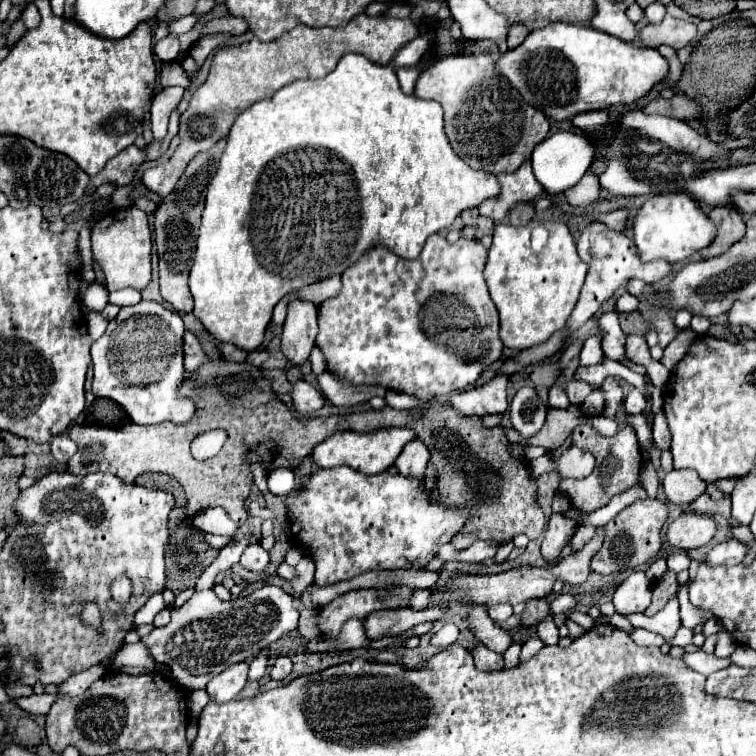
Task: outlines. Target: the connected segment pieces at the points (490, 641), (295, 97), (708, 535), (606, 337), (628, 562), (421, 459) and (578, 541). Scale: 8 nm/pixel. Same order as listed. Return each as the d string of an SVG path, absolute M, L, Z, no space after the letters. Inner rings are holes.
M474 606L472 614L466 620L470 622L470 630L480 638L480 642L484 646L488 646L490 650L494 650L496 654L504 654L508 650L508 646L514 642L512 636L506 630L498 628L490 620L490 616L488 616L484 606Z
M346 54L340 58L334 72L320 80L296 80L282 90L278 90L274 96L264 98L244 110L232 130L226 138L228 144L224 148L224 154L220 158L220 166L214 174L214 178L208 184L206 194L206 208L202 212L202 224L198 234L198 246L194 264L190 268L188 286L194 296L194 316L204 324L204 328L218 340L218 342L232 342L240 346L242 350L256 350L264 342L266 328L272 318L272 310L280 298L284 298L288 292L300 290L306 284L320 282L324 278L330 278L334 274L342 274L346 268L350 268L364 252L368 252L374 246L388 248L400 258L414 260L426 242L430 234L436 234L444 228L450 228L456 216L468 208L480 206L488 198L496 198L500 194L500 184L494 174L480 172L468 168L464 160L460 160L446 134L444 134L444 122L442 122L442 110L438 102L432 100L420 100L416 96L408 96L400 90L398 78L390 66L378 66L370 62L368 58L360 54Z
M684 512L668 526L668 542L682 550L692 550L706 546L716 534L718 522L712 516L702 516L694 512Z
M606 312L600 318L600 330L602 330L602 352L610 360L622 362L626 358L626 334L622 332L618 324L618 314Z
M646 498L646 500L634 502L632 506L624 508L614 520L606 524L604 528L606 538L596 558L592 558L592 570L598 574L614 574L620 570L628 570L628 568L634 570L638 566L648 564L662 546L660 532L662 532L666 518L668 518L668 506L660 500Z
M414 438L414 440L410 440L410 442L404 446L404 450L402 450L400 456L396 458L396 464L394 464L394 466L398 468L398 472L422 480L424 474L426 474L428 458L430 458L430 454L428 454L426 444L424 444L422 440Z
M580 526L574 534L574 538L570 540L570 546L574 550L580 550L580 546L584 546L584 542L588 542L588 538L592 538L592 534L594 534L592 526Z

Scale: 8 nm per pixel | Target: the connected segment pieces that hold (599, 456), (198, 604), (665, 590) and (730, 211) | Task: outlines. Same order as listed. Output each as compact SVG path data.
M622 406L616 410L614 420L618 422L618 432L614 436L606 437L598 434L590 422L576 426L572 436L570 436L572 444L576 444L576 448L588 450L596 458L596 468L588 478L578 480L576 484L564 484L564 480L562 480L562 484L560 484L560 490L570 496L572 506L582 510L582 512L594 512L594 510L606 506L614 494L620 494L638 482L638 474L640 474L640 466L642 466L642 454L638 448L636 432L626 422L626 410Z
M266 584L248 596L228 602L220 602L214 590L202 590L194 592L180 608L172 608L172 622L154 628L142 642L148 644L156 662L170 666L174 678L184 688L198 690L206 688L228 666L256 656L264 646L296 630L296 626L298 610L294 608L294 598L274 584Z
M668 570L660 580L656 580L652 604L648 606L648 610L646 610L644 614L646 614L646 616L654 616L658 610L662 610L662 606L668 602L668 598L672 598L672 594L676 594L676 592L678 592L676 574Z
M716 206L710 212L710 220L718 226L718 234L716 234L716 238L714 238L714 242L710 246L706 246L704 250L700 250L702 258L712 258L712 256L724 254L746 232L746 224L744 224L740 212L734 210L734 208L726 208L726 206L718 208Z

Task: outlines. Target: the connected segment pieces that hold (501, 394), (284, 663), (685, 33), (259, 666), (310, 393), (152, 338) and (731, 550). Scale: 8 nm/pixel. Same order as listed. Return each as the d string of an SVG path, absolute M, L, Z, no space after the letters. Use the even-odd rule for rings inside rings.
M496 376L490 382L454 394L448 402L462 412L464 416L484 416L484 414L502 414L508 409L507 384L508 376Z
M280 656L280 658L276 658L276 664L272 666L270 676L272 676L272 680L284 680L290 672L292 672L292 660L286 656Z
M666 14L666 18L660 24L650 24L646 28L640 30L640 42L644 46L650 48L658 48L660 44L668 44L674 50L684 48L686 44L690 44L696 36L696 26L688 24L684 20L676 20L670 14Z
M264 648L252 662L250 662L250 680L260 680L266 672L268 666L268 656L270 656L270 648Z
M298 380L292 388L292 402L298 414L310 414L320 410L326 404L326 398L314 384L306 380Z
M142 300L134 306L122 308L118 316L110 320L104 336L92 342L92 364L94 364L92 394L96 398L114 400L134 424L160 424L166 420L176 424L188 422L194 412L194 402L188 398L178 398L178 386L184 376L182 334L184 334L184 324L178 312L168 310L158 302Z
M730 538L728 542L714 546L710 550L706 562L712 566L734 566L734 564L740 564L746 554L748 554L748 544L744 544L736 538Z

